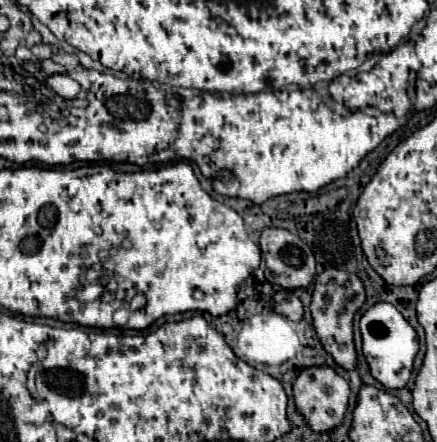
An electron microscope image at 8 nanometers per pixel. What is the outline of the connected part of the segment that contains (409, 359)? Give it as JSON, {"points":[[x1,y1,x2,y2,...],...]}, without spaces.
{"points":[[375,303,367,309,359,321,363,335,363,355,369,363,371,375,387,389,403,389,411,377,415,357,419,353,419,341,415,329,391,303]]}

